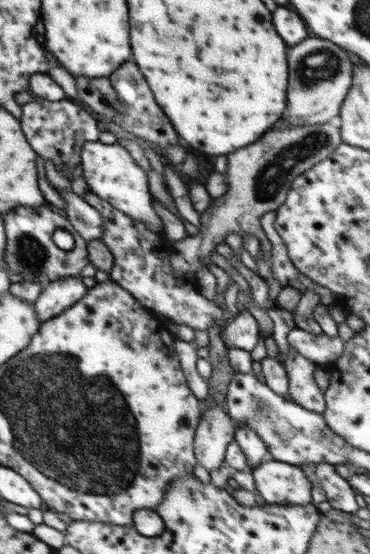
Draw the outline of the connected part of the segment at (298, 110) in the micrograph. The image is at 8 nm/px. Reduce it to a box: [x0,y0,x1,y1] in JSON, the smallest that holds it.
[285,36,353,126]

